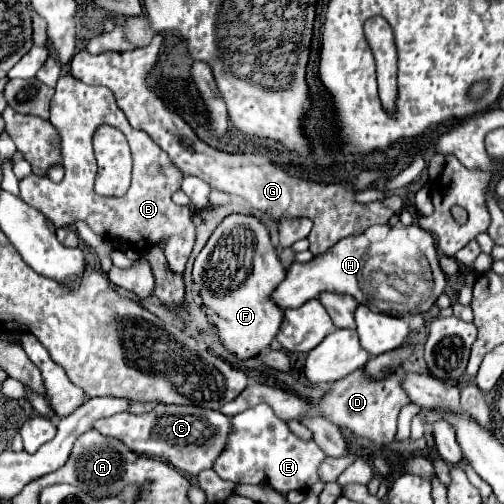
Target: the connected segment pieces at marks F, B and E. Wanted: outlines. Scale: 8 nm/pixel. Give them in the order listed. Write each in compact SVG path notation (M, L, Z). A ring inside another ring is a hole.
M234 213L212 233L206 247L194 261L194 283L200 285L200 297L208 321L220 343L240 361L260 355L270 347L282 323L282 309L270 301L272 291L282 283L286 269L276 257L268 229L252 215Z
M72 75L60 77L60 113L56 113L56 125L54 127L58 129L58 133L62 137L62 159L64 159L64 167L66 167L64 181L62 183L52 183L46 177L30 175L30 177L20 181L22 199L30 207L34 207L40 213L44 213L56 227L66 227L66 225L72 225L76 219L84 219L96 235L108 237L108 233L110 233L110 239L118 239L120 237L122 241L126 241L128 245L136 247L138 251L148 249L152 245L158 245L166 237L166 257L168 257L168 263L170 263L170 267L174 267L176 273L184 273L186 261L188 261L192 245L194 245L196 231L192 227L192 211L190 211L190 207L174 205L172 199L170 199L170 195L180 189L180 183L182 183L184 175L182 175L182 171L178 167L174 167L174 163L168 159L168 155L144 131L136 131L136 129L130 127L126 115L116 105L116 99L114 99L112 91L106 89L106 87L86 85L86 83L78 81ZM104 123L120 129L126 135L126 139L130 143L130 149L132 149L132 157L134 157L132 185L130 185L128 193L122 195L122 197L100 197L92 189L97 173L96 159L94 151L92 151L92 135L94 135L96 127L100 127Z
M260 403L244 413L232 417L232 431L224 453L218 457L214 471L234 483L270 483L282 497L294 489L310 489L318 483L318 465L326 455L316 447L314 441L304 441L296 437L284 421L280 421L274 411Z

